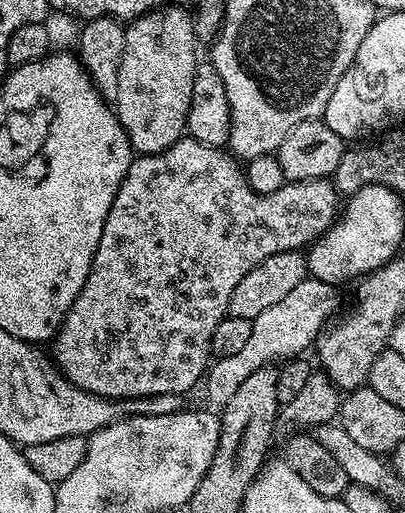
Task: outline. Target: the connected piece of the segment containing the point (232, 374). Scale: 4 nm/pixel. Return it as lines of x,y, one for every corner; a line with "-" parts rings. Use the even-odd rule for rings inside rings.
308,276
303,282
296,284
296,288
292,288
292,292
284,296
284,300
272,304
272,308
260,312
260,316
253,318
252,336
244,343
244,349
232,356
217,359
204,375
206,394
215,402
216,407
222,408
236,392
236,388
239,388
240,384
243,384
244,380
257,369
292,359
306,352
302,350
308,349
309,346
311,349
316,339
335,317
334,290
335,287
331,283
320,282

